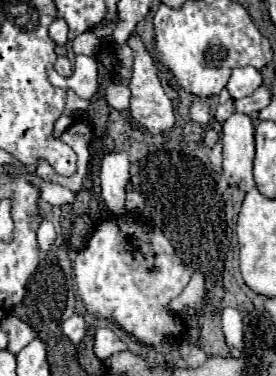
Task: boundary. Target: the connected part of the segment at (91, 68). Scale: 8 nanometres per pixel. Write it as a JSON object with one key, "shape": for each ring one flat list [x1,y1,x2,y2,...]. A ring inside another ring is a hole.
{"shape":[[76,55,76,67,70,77,58,75,54,69,48,71,48,79,56,87,68,87,78,93,80,99,92,99,92,95,97,92,97,62,95,57,86,55]]}

